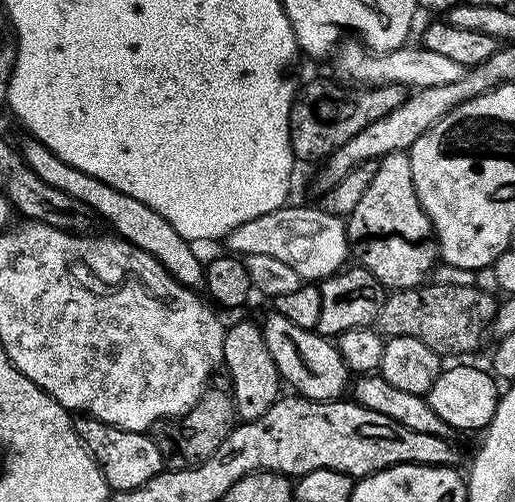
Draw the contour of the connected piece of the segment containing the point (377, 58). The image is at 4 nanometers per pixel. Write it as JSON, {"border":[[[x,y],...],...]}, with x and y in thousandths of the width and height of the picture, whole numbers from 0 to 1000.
{"border":[[[674,78],[649,100],[650,145],[660,163],[689,173],[724,169],[786,169],[800,179],[825,173],[864,173],[864,165],[887,165],[903,143],[895,125],[885,125],[866,110],[854,110],[819,94],[784,94],[753,106],[730,106],[695,78]]]}

